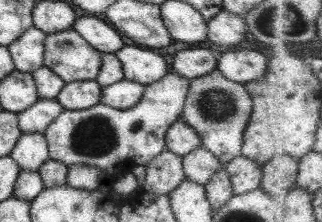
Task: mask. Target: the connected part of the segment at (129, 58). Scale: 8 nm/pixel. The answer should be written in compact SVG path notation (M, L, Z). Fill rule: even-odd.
M126 45L113 54L118 58L122 71L124 71L124 79L143 86L162 79L169 72L169 68L166 67L168 65L166 59L146 49Z

